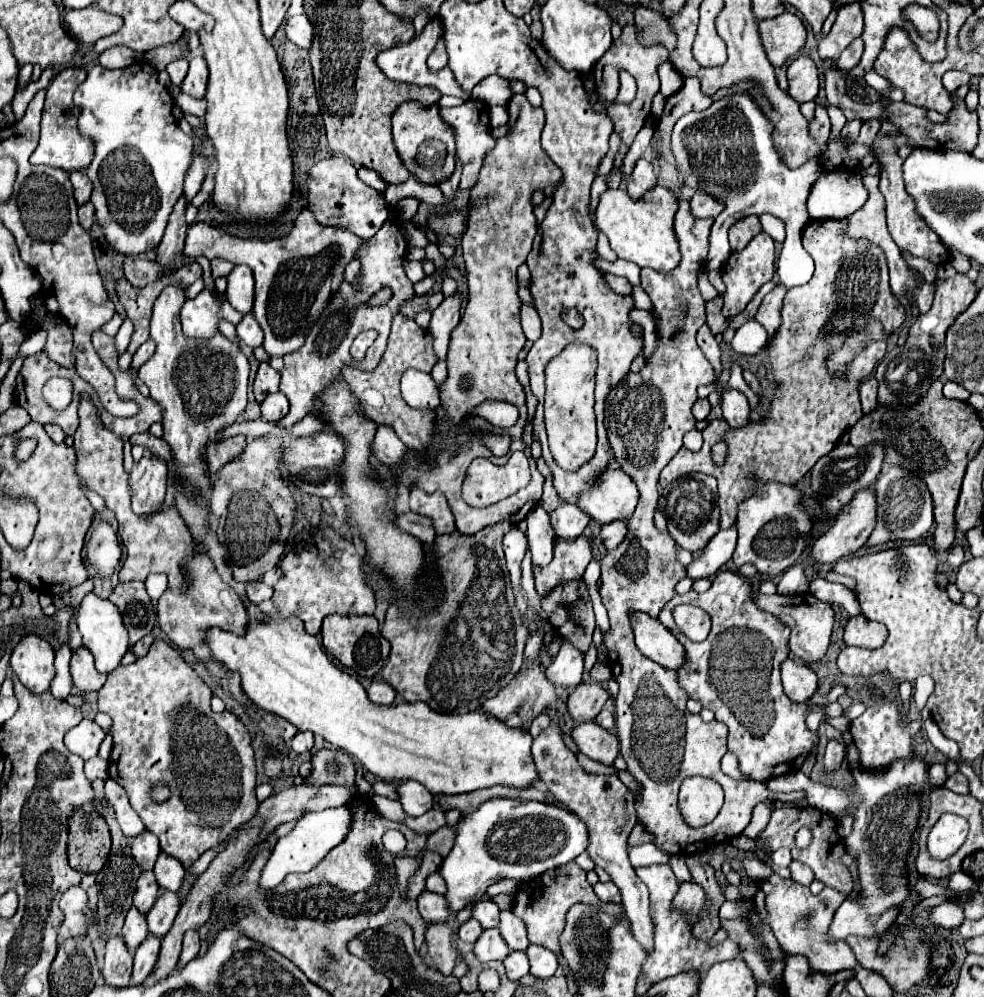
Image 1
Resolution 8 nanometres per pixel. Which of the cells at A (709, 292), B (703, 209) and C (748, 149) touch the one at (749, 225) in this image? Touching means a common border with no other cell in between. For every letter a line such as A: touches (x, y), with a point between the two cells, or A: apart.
A: apart
B: apart
C: touches (734, 224)

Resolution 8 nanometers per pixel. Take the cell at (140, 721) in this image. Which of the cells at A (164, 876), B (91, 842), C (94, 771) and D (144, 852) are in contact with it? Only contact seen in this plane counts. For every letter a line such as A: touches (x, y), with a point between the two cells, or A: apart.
A: touches (175, 857)
B: apart
C: touches (108, 769)
D: touches (155, 837)

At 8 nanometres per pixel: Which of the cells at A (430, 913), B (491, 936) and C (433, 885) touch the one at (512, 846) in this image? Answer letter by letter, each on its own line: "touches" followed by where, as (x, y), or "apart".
A: touches (448, 905)
B: apart
C: touches (444, 882)

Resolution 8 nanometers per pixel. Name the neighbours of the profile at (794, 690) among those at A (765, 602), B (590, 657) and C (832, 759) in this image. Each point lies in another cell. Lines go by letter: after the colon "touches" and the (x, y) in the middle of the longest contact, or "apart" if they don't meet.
A: touches (799, 660)
B: apart
C: apart

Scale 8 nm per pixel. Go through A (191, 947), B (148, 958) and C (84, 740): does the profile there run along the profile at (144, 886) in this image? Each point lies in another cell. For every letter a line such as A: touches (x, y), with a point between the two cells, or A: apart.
A: apart
B: apart
C: apart

